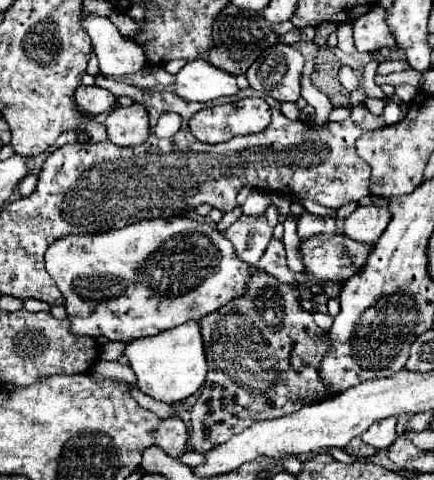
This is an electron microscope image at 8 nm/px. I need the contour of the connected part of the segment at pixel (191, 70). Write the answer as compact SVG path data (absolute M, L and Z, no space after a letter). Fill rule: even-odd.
M198 58L186 62L186 66L176 74L174 92L192 102L212 102L220 96L236 94L238 86L236 76L226 74L204 58Z

